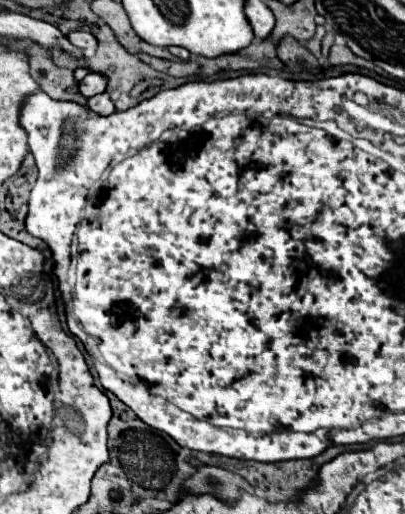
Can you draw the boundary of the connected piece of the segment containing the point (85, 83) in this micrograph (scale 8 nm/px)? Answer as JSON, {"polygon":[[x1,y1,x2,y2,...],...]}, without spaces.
{"polygon":[[89,72,83,80,81,80,81,84,79,84,79,88,81,88,81,94,83,96,87,96,87,98,91,98,91,96,95,96,95,94,99,94,99,92,103,92,105,88,107,88,107,76,105,74,95,74,95,72]]}

